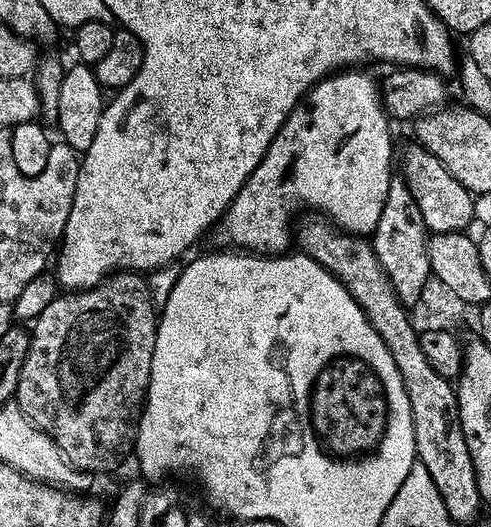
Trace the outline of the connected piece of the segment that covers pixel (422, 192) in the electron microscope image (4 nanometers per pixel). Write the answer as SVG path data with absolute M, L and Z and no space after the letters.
M411 144L403 154L401 151L400 162L401 158L401 177L406 179L412 192L412 200L416 200L416 208L420 208L420 216L427 231L431 235L465 231L466 225L474 218L475 195L466 190L464 184L460 184L460 180L452 177L448 168L444 168L444 164L440 164L440 160L436 160L436 156L432 156L432 152L428 152L424 147Z

